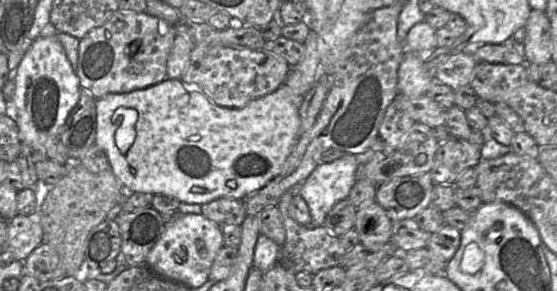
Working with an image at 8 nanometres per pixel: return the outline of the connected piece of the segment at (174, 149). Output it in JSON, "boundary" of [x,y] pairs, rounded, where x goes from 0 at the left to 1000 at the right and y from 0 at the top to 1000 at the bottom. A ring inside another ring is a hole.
{"boundary":[[[557,100],[553,124],[546,144],[548,179],[542,206],[531,223],[519,227],[519,244],[512,278],[488,320],[447,347],[434,368],[402,368],[386,357],[377,337],[368,330],[363,316],[343,309],[345,296],[352,289],[336,289],[321,271],[296,271],[289,285],[262,302],[257,309],[235,313],[226,320],[201,320],[192,323],[172,344],[172,409],[174,409],[174,457],[172,485],[190,526],[203,595],[217,625],[217,632],[241,660],[259,660],[278,667],[296,667],[318,680],[332,698],[368,701],[390,680],[420,680],[434,684],[456,653],[474,643],[485,619],[488,619],[503,588],[510,557],[521,533],[524,512],[533,491],[539,440],[537,371],[540,368],[546,330],[558,306],[566,282],[566,251],[573,220],[573,182],[569,172],[569,117]],[[214,368],[233,368],[244,375],[248,385],[248,409],[242,426],[244,467],[237,502],[228,522],[219,522],[206,488],[206,454],[214,430],[214,395],[203,419],[203,388]]]}

